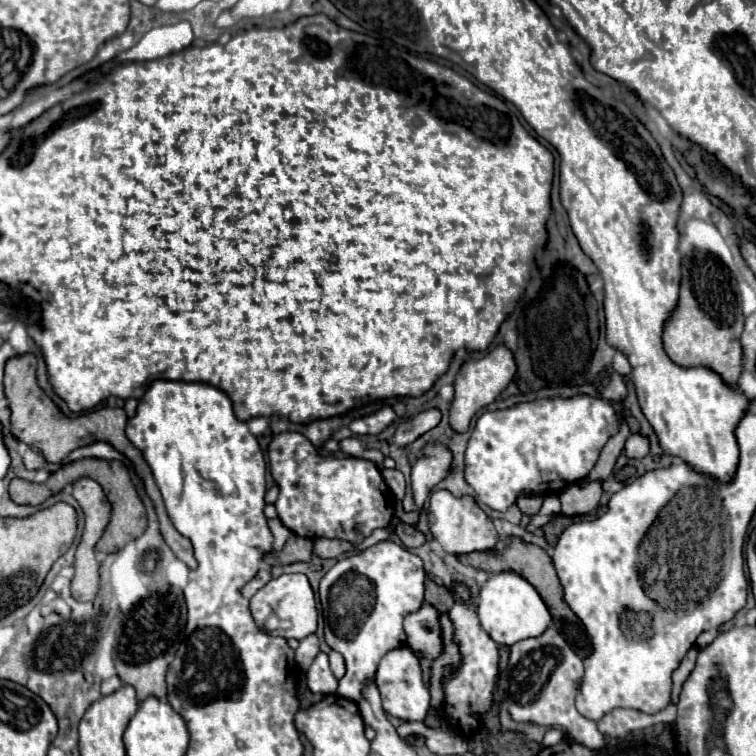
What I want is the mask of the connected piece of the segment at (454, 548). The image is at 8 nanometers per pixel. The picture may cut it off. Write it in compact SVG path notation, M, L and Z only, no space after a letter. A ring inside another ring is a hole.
M434 490L428 500L428 524L430 524L430 532L448 554L466 554L474 550L496 548L496 540L488 516L480 510L480 506L470 496L456 498L448 490Z

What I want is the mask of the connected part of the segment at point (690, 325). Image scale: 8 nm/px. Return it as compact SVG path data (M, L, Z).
M694 250L682 258L682 284L676 308L664 324L664 348L680 366L706 366L718 372L726 384L736 386L742 372L740 334L744 316L738 304L738 284L730 270L712 254Z

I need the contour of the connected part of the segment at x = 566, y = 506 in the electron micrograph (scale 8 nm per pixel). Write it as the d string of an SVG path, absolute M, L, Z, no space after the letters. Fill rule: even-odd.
M590 480L584 486L572 484L560 494L562 514L564 516L588 514L590 510L596 508L600 496L602 496L602 482L598 482L598 480Z

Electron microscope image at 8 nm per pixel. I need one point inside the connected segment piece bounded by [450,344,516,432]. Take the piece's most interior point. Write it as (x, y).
(479, 382)

